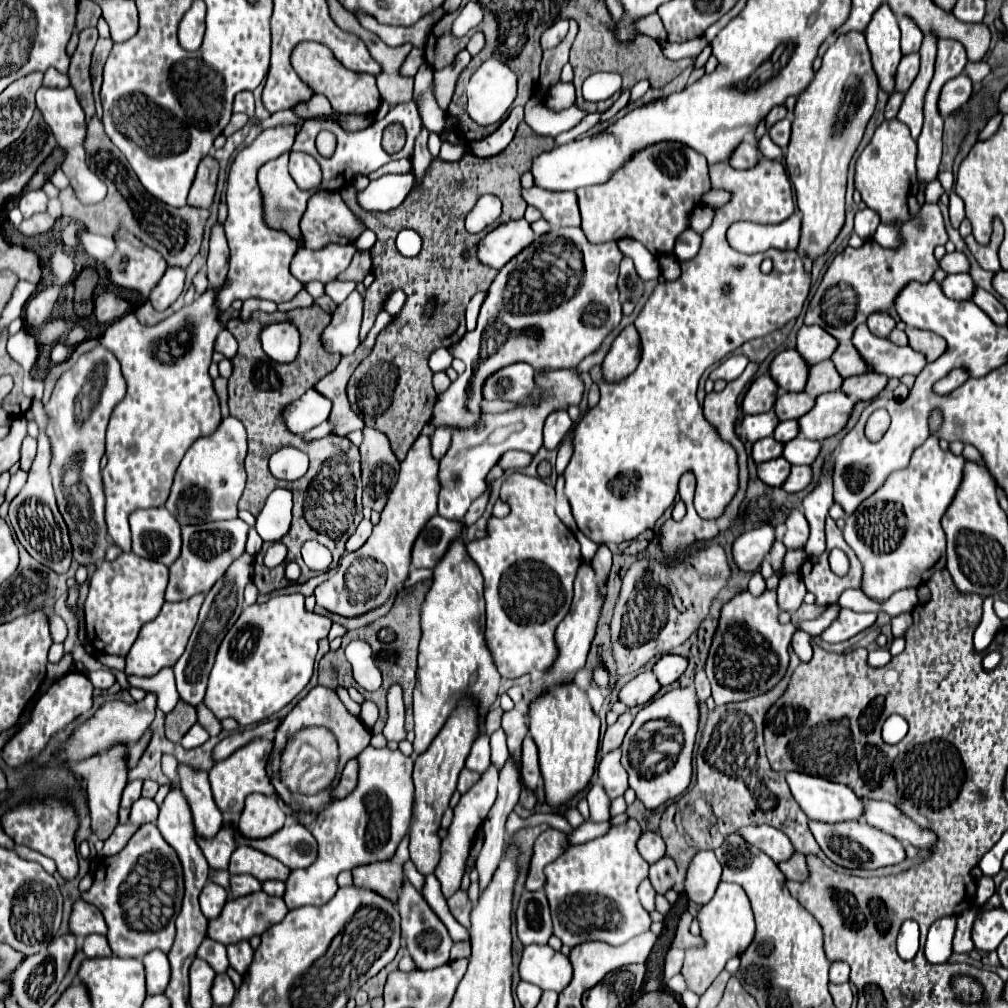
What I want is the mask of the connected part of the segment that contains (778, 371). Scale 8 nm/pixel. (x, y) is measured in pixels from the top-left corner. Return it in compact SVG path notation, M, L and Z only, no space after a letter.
M783 350L771 362L771 376L785 392L803 392L807 384L807 368L797 350Z

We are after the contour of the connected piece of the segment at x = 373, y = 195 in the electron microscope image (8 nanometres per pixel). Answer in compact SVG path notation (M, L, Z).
M413 172L385 174L379 180L373 180L363 192L357 194L357 198L365 210L391 210L405 200L413 186L415 186Z

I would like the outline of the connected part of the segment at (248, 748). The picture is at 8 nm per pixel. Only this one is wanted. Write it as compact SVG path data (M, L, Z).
M253 740L249 744L245 744L243 748L239 748L237 752L233 752L229 758L217 762L211 770L209 770L209 782L211 782L211 790L213 790L213 798L215 804L219 806L219 810L233 818L243 810L243 802L249 794L261 792L267 796L275 796L275 790L265 774L265 764L271 752L271 740Z

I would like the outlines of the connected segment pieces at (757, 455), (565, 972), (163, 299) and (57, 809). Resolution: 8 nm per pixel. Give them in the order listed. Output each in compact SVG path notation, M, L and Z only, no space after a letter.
M763 438L763 440L757 440L757 442L753 444L751 456L753 456L755 462L775 460L775 458L783 456L783 444L777 442L775 438Z
M531 944L523 950L519 974L521 980L527 980L541 990L553 990L561 994L567 982L571 982L573 966L565 954L555 952L551 946Z
M169 266L161 282L153 288L149 300L155 310L167 310L183 292L185 286L185 270L179 266Z
M47 800L47 802L29 802L13 808L9 814L3 816L1 828L5 830L7 836L13 838L15 844L23 844L29 848L49 856L57 864L57 872L65 880L73 880L79 872L79 858L77 858L77 848L73 842L73 834L77 830L77 818L71 808L67 808L63 802Z

